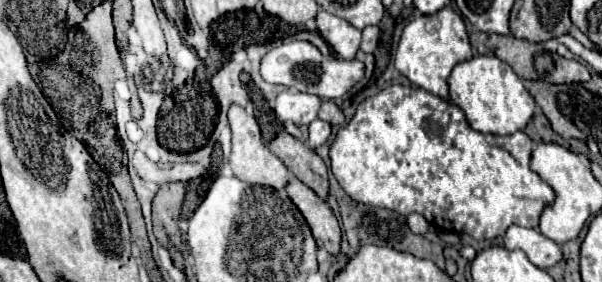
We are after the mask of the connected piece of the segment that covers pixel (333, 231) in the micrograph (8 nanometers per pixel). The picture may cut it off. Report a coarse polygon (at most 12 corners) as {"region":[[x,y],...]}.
{"region":[[291,175],[289,199],[319,247],[339,253],[341,229],[305,183]]}

